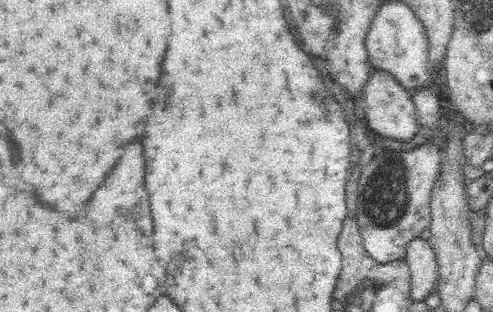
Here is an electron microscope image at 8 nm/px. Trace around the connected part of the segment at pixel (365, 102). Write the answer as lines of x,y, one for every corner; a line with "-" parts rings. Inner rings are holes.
371,68
371,76
361,90
361,106
365,108
365,120
367,120
369,132
373,132
381,138
411,142
411,138
417,136
417,132
421,130
411,94
385,70

